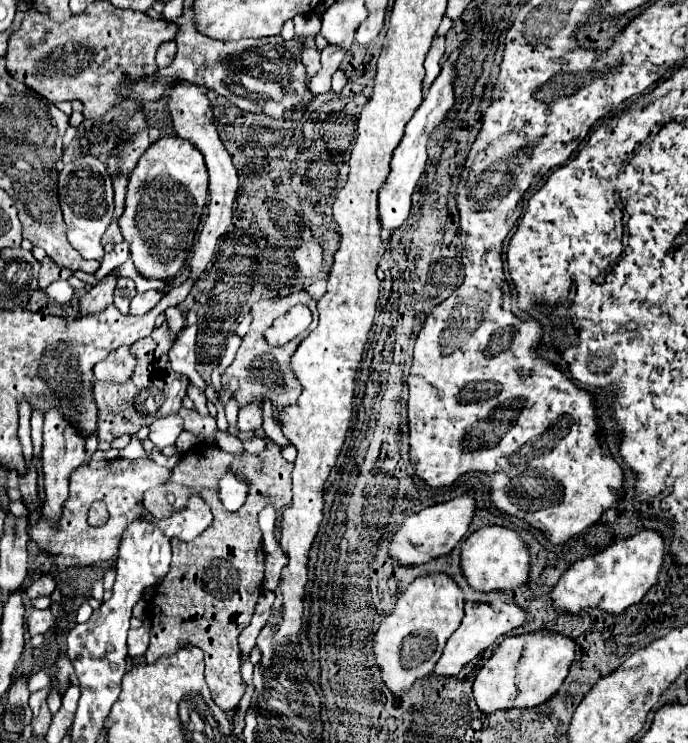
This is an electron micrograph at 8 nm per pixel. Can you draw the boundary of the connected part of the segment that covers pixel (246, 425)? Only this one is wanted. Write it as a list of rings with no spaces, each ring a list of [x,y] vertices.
[[[256,405],[246,407],[244,411],[238,413],[238,429],[240,431],[250,431],[254,433],[256,429],[262,427],[262,409],[258,409]]]

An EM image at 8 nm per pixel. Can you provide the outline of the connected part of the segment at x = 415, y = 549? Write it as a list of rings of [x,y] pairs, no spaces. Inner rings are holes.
[[[470,489],[450,501],[430,505],[418,513],[410,515],[400,525],[400,529],[396,531],[396,535],[390,543],[392,559],[400,565],[422,565],[422,563],[428,563],[430,559],[450,553],[456,547],[456,543],[466,535],[466,531],[474,519],[474,513],[476,513],[476,501],[474,501],[474,489]]]

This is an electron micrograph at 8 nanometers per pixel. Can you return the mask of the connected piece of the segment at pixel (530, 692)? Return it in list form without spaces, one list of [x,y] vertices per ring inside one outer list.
[[[548,629],[504,637],[494,655],[482,665],[474,677],[474,699],[484,713],[512,707],[536,707],[548,701],[568,677],[568,669],[576,655],[572,637]]]

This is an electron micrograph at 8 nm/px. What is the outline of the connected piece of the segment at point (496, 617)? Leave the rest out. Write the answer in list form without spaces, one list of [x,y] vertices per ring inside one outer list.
[[[514,599],[498,601],[496,607],[490,605],[490,603],[472,603],[472,601],[468,601],[464,611],[466,611],[466,615],[464,615],[460,627],[450,635],[450,639],[446,643],[446,649],[444,649],[440,661],[434,667],[434,671],[438,675],[456,675],[456,673],[460,673],[462,665],[470,663],[476,655],[480,655],[484,649],[488,649],[498,637],[502,637],[508,631],[520,627],[528,617],[528,613]]]

